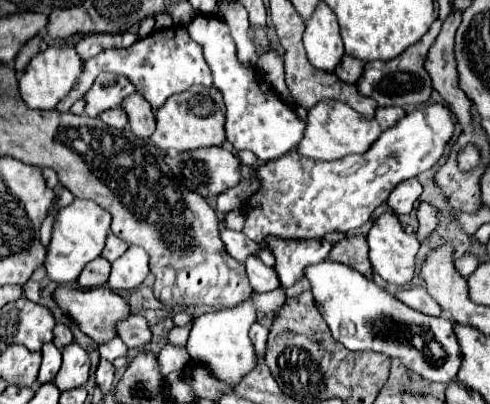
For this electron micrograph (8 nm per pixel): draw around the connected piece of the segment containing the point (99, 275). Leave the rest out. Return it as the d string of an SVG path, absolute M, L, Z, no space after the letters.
M99 256L99 258L95 258L93 262L89 262L89 264L83 268L77 284L83 286L83 288L103 286L103 284L107 282L107 278L109 278L109 272L111 272L111 264L109 264L105 258Z

